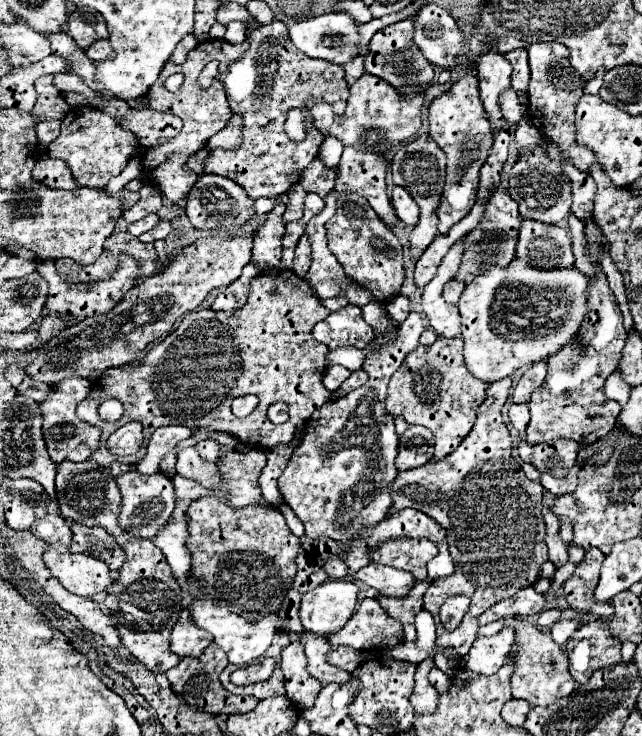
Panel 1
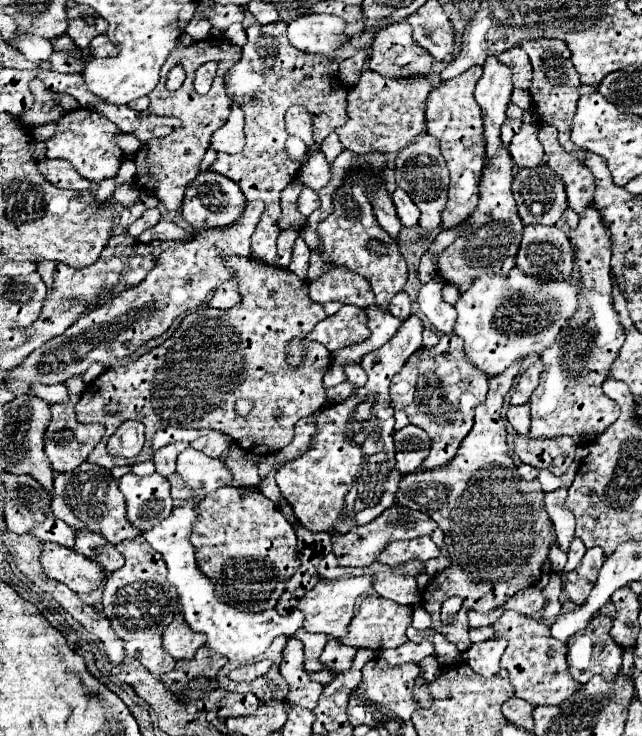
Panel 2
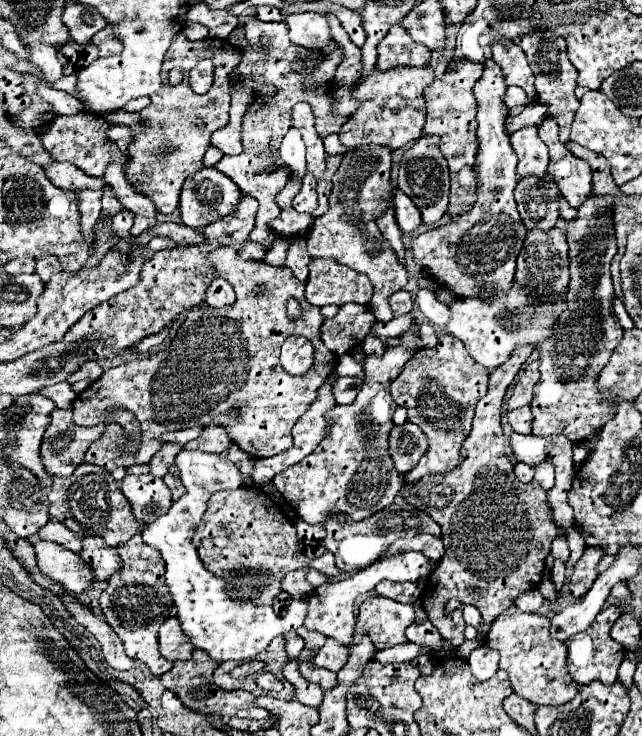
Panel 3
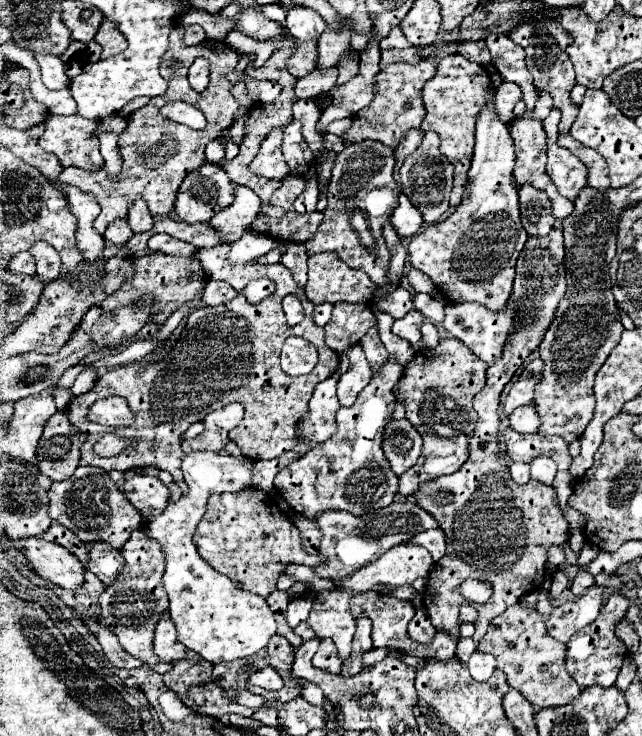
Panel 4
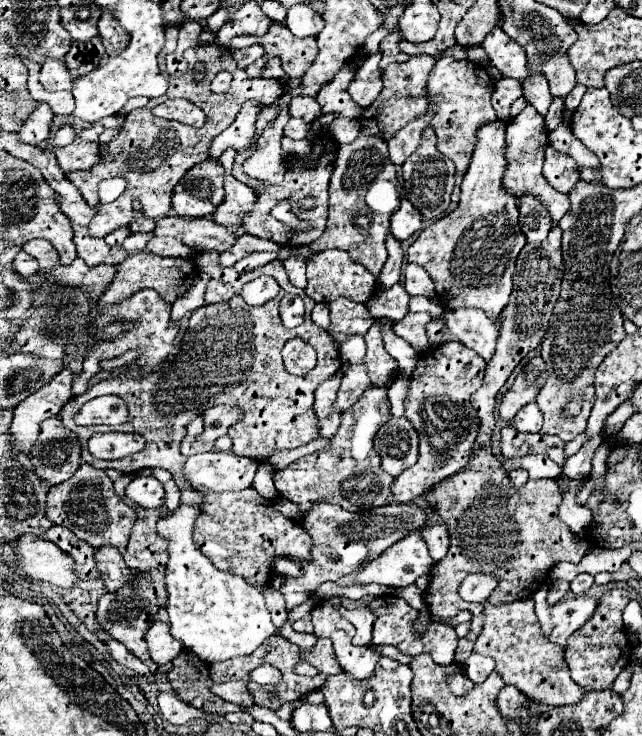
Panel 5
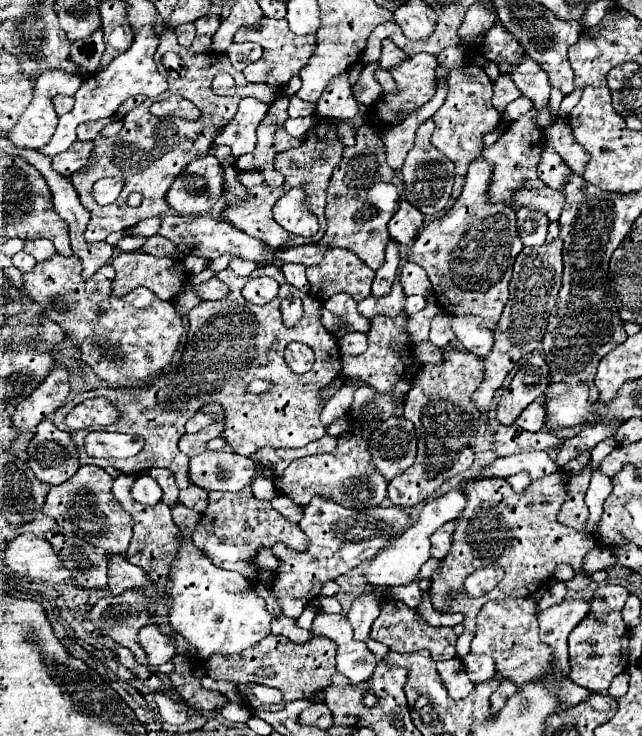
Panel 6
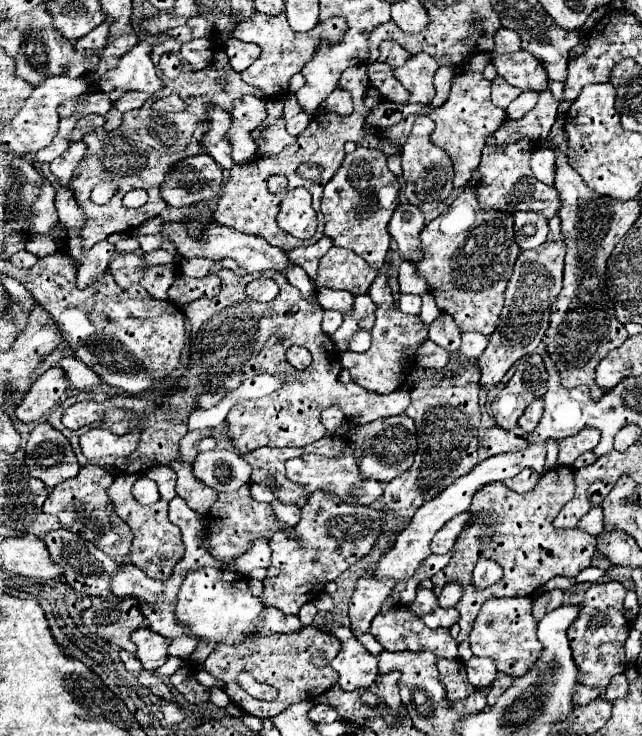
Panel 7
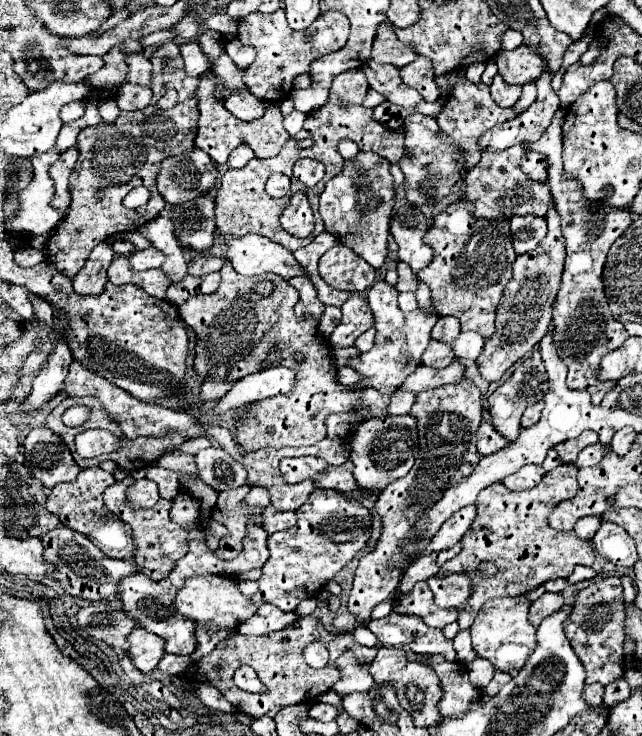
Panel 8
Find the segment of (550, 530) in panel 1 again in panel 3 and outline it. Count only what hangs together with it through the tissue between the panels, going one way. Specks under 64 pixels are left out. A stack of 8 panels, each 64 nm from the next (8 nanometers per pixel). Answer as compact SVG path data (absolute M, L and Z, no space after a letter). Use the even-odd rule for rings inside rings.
M556 560L556 562L554 562L554 568L552 568L552 580L554 580L554 584L556 584L556 588L558 588L558 590L562 590L564 582L566 582L566 576L564 576L564 570L566 570L564 562Z

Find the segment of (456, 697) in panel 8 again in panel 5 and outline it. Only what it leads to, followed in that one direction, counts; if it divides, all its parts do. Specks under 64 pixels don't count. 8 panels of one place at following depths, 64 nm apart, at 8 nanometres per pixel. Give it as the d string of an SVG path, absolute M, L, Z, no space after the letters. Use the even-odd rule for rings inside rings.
M464 674L450 676L450 678L448 678L448 684L450 684L450 688L452 688L454 694L466 694L466 692L474 686L472 680L468 680L468 676L464 676Z

